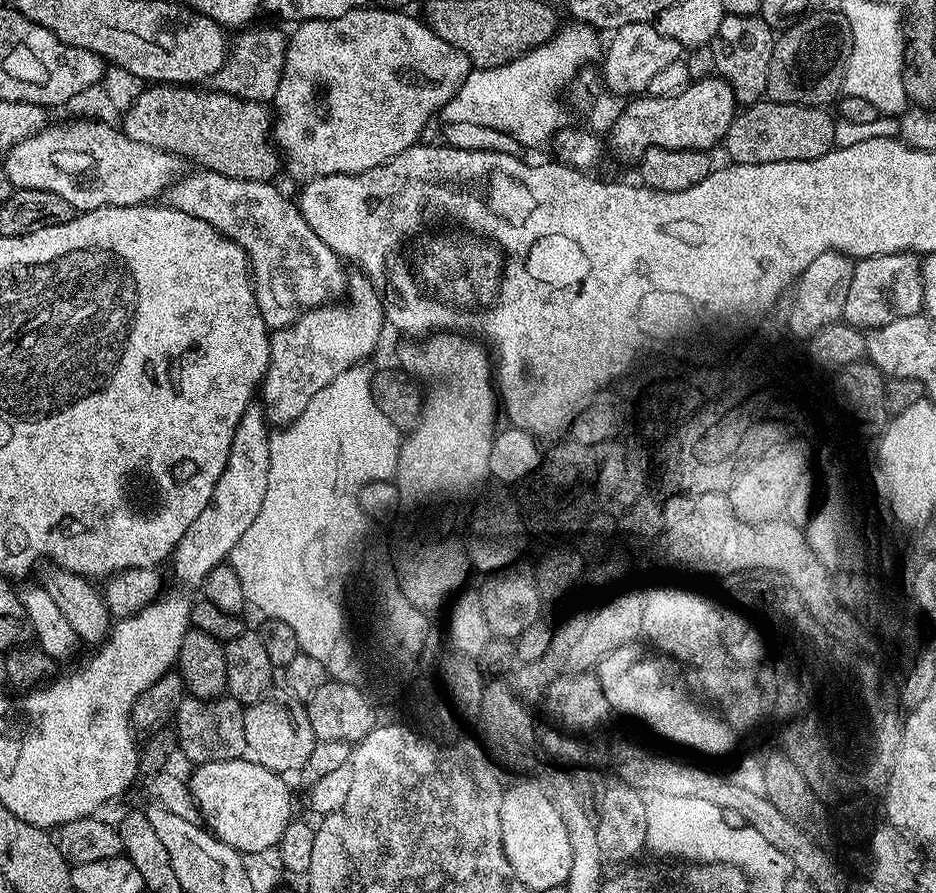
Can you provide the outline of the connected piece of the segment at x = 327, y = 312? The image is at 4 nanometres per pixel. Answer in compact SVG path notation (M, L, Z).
M371 295L368 296L354 301L353 304L346 305L345 308L336 308L340 306L309 308L301 312L300 317L292 324L275 329L271 333L268 345L270 350L268 372L264 376L262 385L262 396L264 392L262 413L264 420L269 425L280 424L279 426L287 426L293 424L298 418L298 414L302 414L302 410L310 402L310 398L314 394L318 394L318 390L322 390L322 386L326 386L331 382L344 368L367 361L367 356L375 350L376 343L380 340L380 331L386 328L384 309Z

